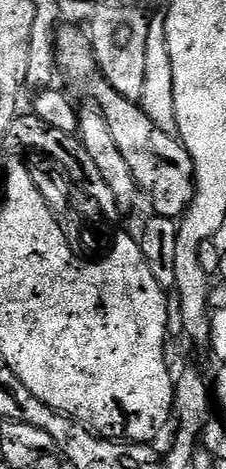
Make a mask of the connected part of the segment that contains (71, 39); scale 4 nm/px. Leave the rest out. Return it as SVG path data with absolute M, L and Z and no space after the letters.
M61 27L57 29L56 41L56 61L60 72L66 73L73 81L93 81L93 97L96 108L101 110L101 114L107 119L107 127L111 127L111 135L115 138L115 144L119 146L119 151L123 151L123 159L127 159L131 166L131 175L137 181L137 188L142 194L149 196L149 201L153 204L152 212L159 217L171 217L180 219L189 210L189 204L193 202L193 160L186 151L184 145L172 133L164 133L151 123L151 119L141 109L136 101L123 99L119 91L115 91L104 77L99 75L97 60L93 54L93 42L90 41L88 32L81 27Z

